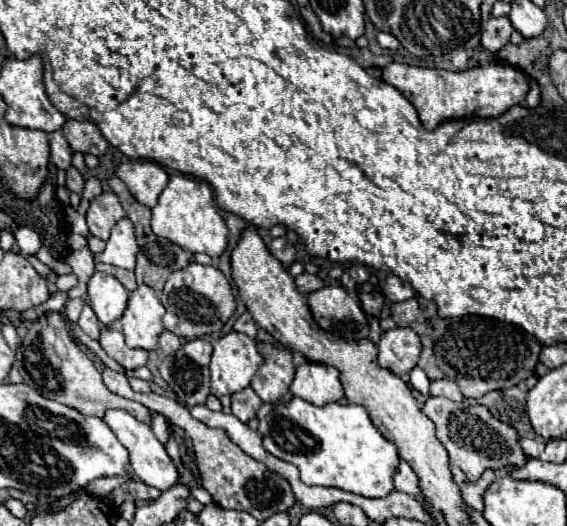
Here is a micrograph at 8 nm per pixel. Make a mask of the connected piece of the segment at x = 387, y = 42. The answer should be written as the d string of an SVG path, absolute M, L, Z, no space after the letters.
M377 33L377 41L379 41L379 45L383 47L383 49L391 49L391 51L395 51L401 43L399 43L399 39L397 37L393 37L391 33Z

